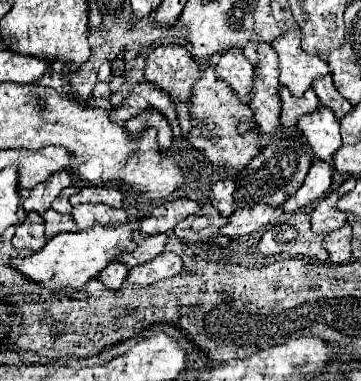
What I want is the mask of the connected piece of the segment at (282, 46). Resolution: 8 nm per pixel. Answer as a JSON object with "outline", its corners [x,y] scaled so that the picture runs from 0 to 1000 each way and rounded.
{"outline":[[[803,76],[748,113],[753,129],[770,139],[776,218],[792,223],[820,255],[842,249],[842,239],[864,223],[875,202],[914,192],[903,160],[837,134],[831,102],[831,76]]]}

